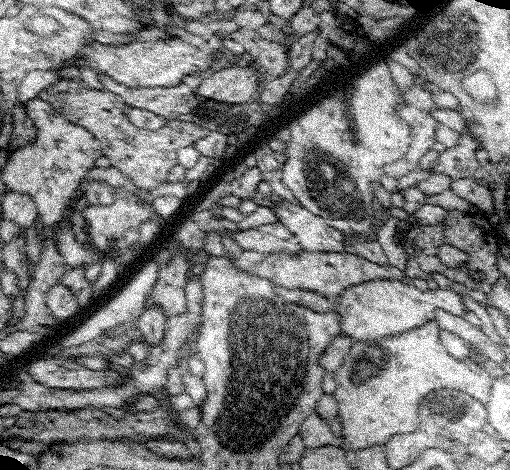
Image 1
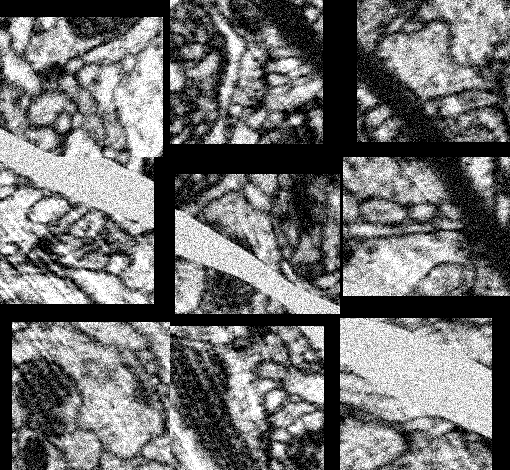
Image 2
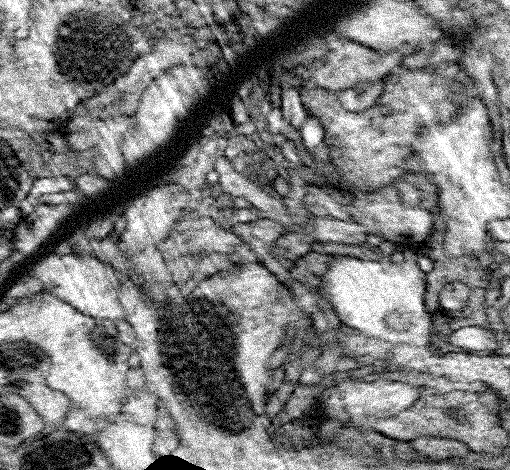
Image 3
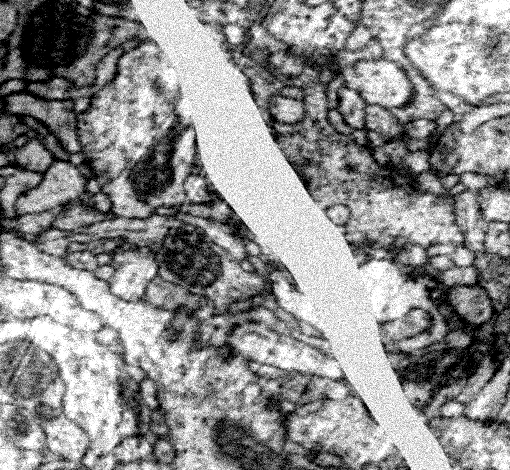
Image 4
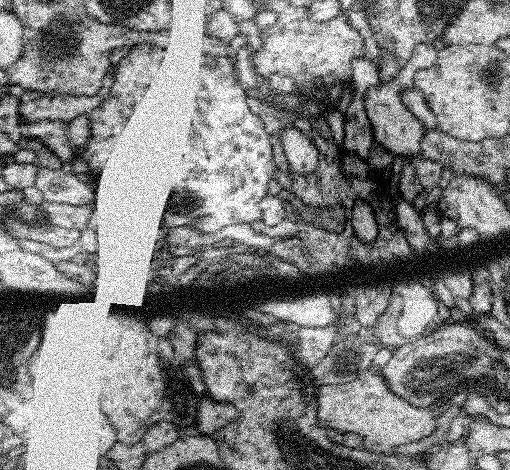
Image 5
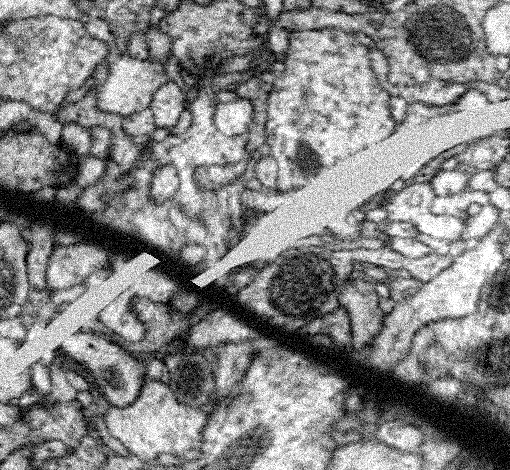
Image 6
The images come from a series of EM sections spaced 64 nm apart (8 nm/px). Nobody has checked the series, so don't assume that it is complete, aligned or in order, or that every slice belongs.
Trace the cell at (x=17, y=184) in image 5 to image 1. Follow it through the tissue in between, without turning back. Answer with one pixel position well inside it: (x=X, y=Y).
(x=439, y=182)

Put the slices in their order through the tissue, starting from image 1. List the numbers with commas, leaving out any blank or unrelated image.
1, 3, 2, 4, 6, 5

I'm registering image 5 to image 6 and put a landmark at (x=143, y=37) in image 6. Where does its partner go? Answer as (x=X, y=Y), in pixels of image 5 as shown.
(x=379, y=58)

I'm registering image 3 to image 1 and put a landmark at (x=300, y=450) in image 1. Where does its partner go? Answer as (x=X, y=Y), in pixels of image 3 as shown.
(x=156, y=423)

